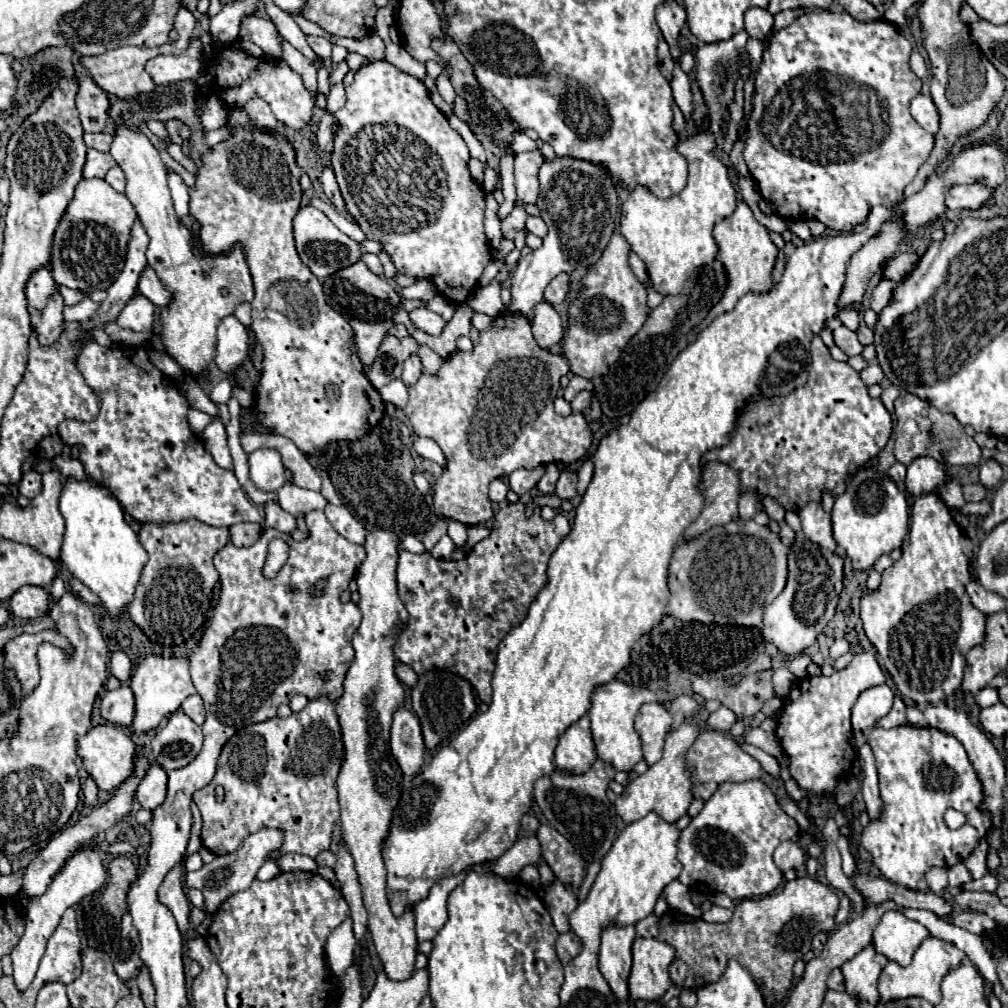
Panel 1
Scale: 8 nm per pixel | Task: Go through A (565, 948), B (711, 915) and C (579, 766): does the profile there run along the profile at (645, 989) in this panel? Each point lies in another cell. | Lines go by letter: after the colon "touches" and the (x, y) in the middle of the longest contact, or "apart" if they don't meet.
A: apart
B: apart
C: apart

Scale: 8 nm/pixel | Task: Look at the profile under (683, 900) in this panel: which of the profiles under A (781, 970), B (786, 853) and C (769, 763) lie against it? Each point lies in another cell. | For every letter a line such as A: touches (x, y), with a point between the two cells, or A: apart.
A: touches (684, 914)
B: apart
C: apart

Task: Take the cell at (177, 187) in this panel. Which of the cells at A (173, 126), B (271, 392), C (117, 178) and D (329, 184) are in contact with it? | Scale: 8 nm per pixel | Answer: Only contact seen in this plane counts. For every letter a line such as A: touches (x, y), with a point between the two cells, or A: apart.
A: apart
B: touches (189, 201)
C: apart
D: apart

